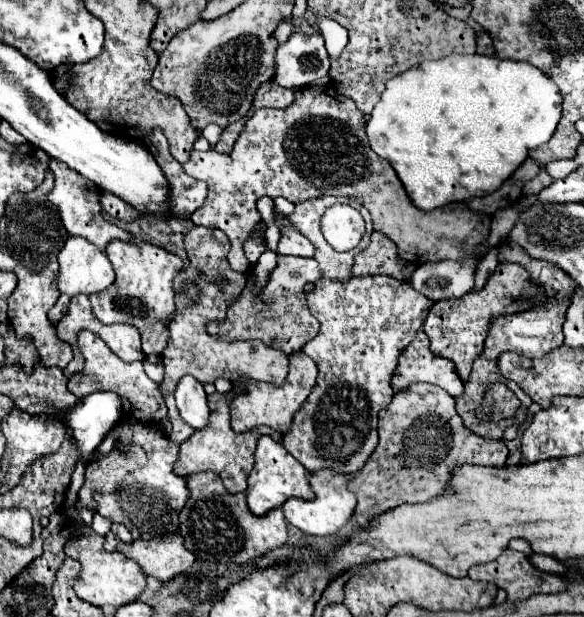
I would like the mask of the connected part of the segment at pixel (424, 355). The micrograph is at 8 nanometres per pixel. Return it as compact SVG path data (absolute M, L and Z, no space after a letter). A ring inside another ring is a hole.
M420 331L416 339L400 353L400 361L392 377L392 389L402 391L412 383L432 383L448 391L452 397L464 395L464 385L456 375L454 363L436 357L428 345L428 335Z

